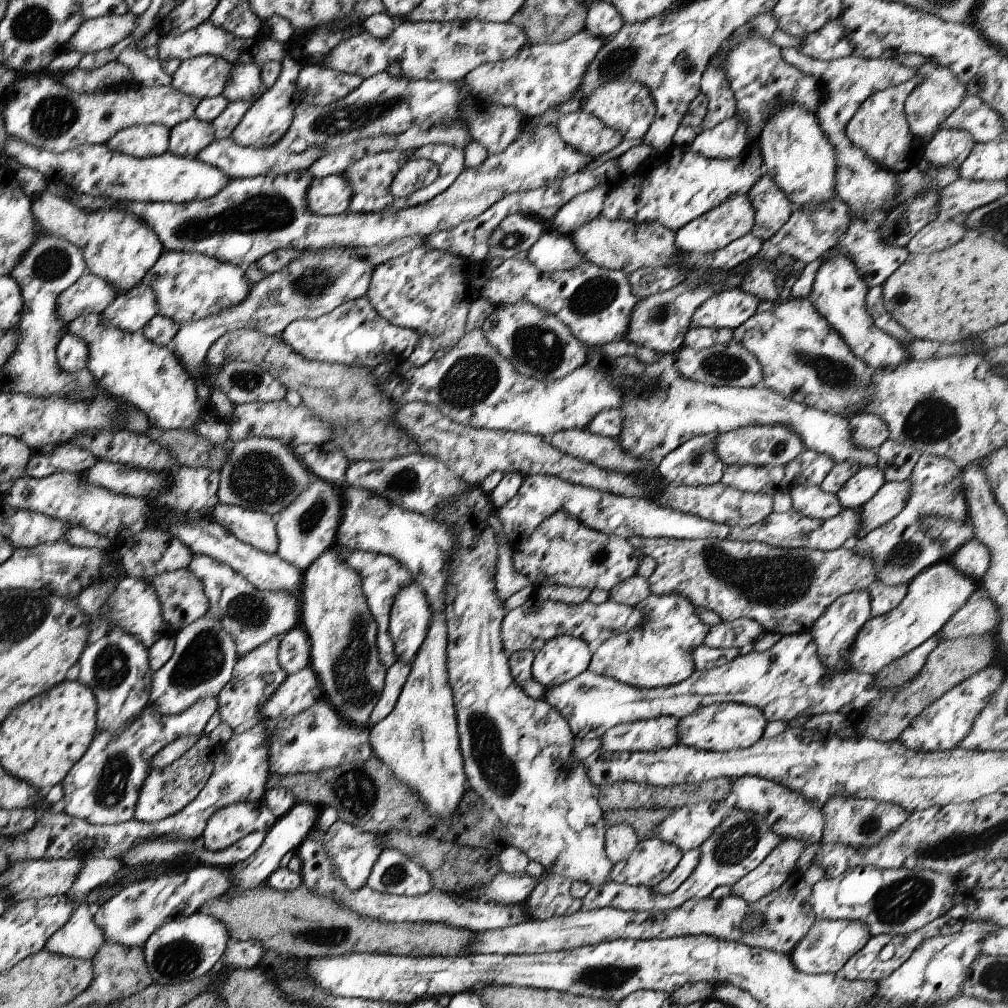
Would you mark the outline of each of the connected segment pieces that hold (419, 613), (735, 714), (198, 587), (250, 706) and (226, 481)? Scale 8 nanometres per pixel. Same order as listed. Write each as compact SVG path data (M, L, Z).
M412 582L396 595L389 614L389 633L397 660L410 663L426 638L431 608L422 587Z
M714 703L700 707L677 722L677 742L703 751L726 752L748 748L762 738L768 721L762 709L742 703Z
M187 568L154 576L152 587L161 602L161 615L173 635L208 612L202 581Z
M282 636L272 637L268 642L246 653L236 661L230 682L222 688L217 697L221 721L230 725L233 734L246 732L264 720L261 708L263 704L278 690L286 680L287 672L278 660L279 644Z
M250 437L231 443L225 465L219 472L218 498L223 505L239 506L268 513L274 518L306 487L311 474L297 459L291 447L268 437Z

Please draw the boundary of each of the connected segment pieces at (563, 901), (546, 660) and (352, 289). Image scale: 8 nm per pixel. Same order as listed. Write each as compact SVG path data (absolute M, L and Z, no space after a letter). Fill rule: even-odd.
M548 874L530 893L525 903L528 917L543 921L550 917L573 915L582 910L582 901L570 894L573 882L565 876Z
M560 635L535 653L531 673L542 686L550 689L586 671L591 658L592 653L585 640Z
M334 246L331 249L304 251L304 254L280 272L272 273L257 284L251 285L248 296L239 305L227 308L214 317L181 325L169 347L195 380L198 398L205 408L194 428L199 435L215 445L226 444L229 438L228 427L218 421L218 416L212 411L210 404L213 388L206 380L208 366L205 358L212 344L224 333L238 329L255 328L262 334L278 336L292 321L315 319L332 312L342 303L364 296L376 265L364 257L358 257L353 250L354 248Z

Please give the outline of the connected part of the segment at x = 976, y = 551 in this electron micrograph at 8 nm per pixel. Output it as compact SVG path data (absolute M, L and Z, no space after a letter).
M974 537L966 544L963 544L957 551L954 551L949 561L961 573L969 576L979 584L988 570L991 554L988 548Z

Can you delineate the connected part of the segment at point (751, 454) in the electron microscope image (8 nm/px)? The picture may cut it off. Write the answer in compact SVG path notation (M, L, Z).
M783 424L775 425L748 425L737 428L734 431L718 433L715 436L716 454L725 464L730 465L754 465L755 467L785 467L792 462L802 451L806 450L803 440L795 435Z

